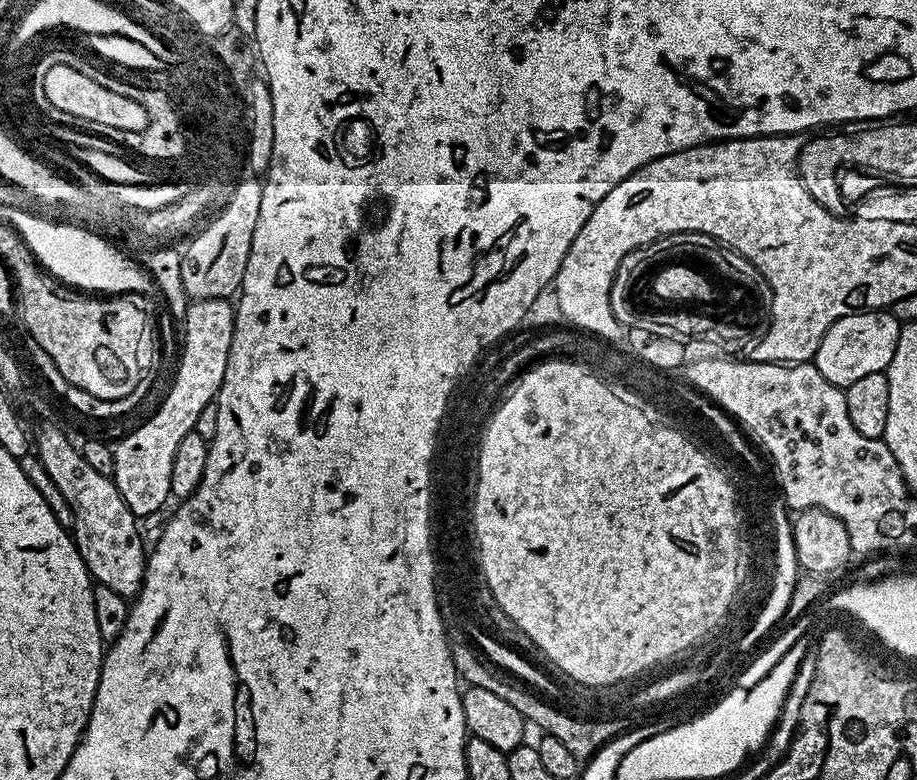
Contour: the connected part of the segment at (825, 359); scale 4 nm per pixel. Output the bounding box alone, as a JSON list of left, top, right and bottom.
[814,310,901,389]

